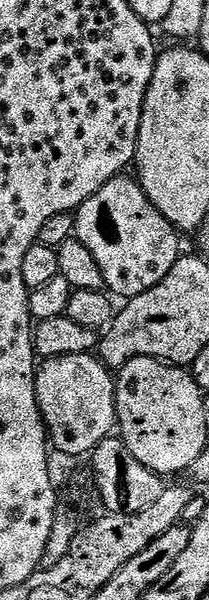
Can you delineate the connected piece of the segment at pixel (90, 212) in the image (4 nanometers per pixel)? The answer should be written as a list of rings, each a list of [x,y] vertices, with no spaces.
[[[127,174],[105,182],[93,198],[77,209],[74,239],[85,242],[93,253],[97,266],[101,266],[106,291],[122,298],[145,294],[145,290],[157,286],[157,282],[173,270],[181,255],[180,233],[161,214],[161,210],[149,202],[138,179],[131,177],[130,180]]]

